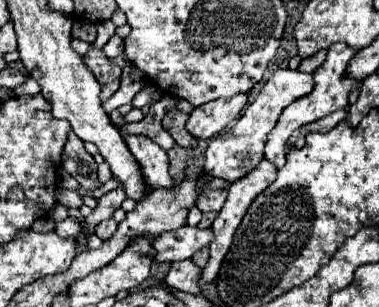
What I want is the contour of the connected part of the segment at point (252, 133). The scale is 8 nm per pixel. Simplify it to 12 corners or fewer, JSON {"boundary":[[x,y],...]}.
{"boundary":[[278,69],[202,171],[234,183],[262,161],[280,113],[314,89],[310,73]]}

